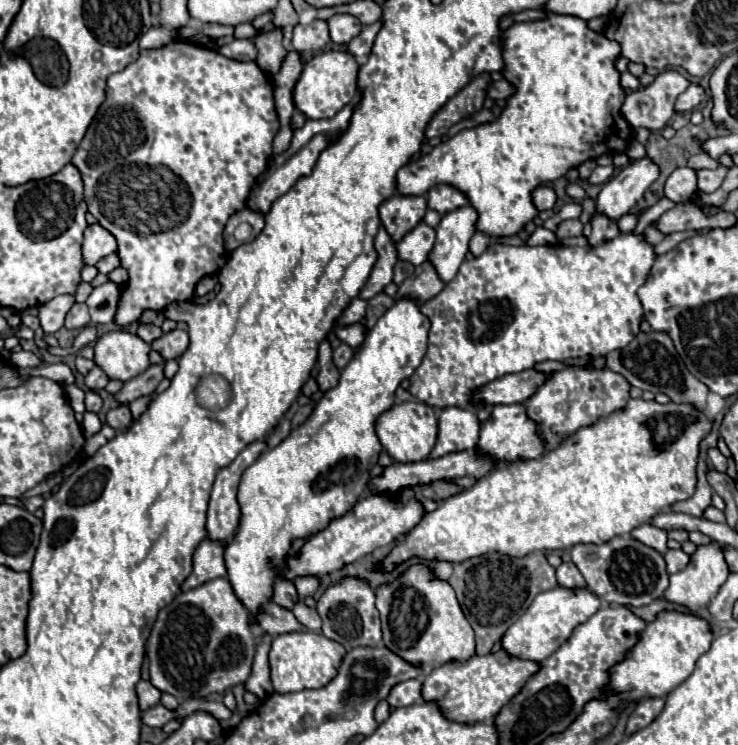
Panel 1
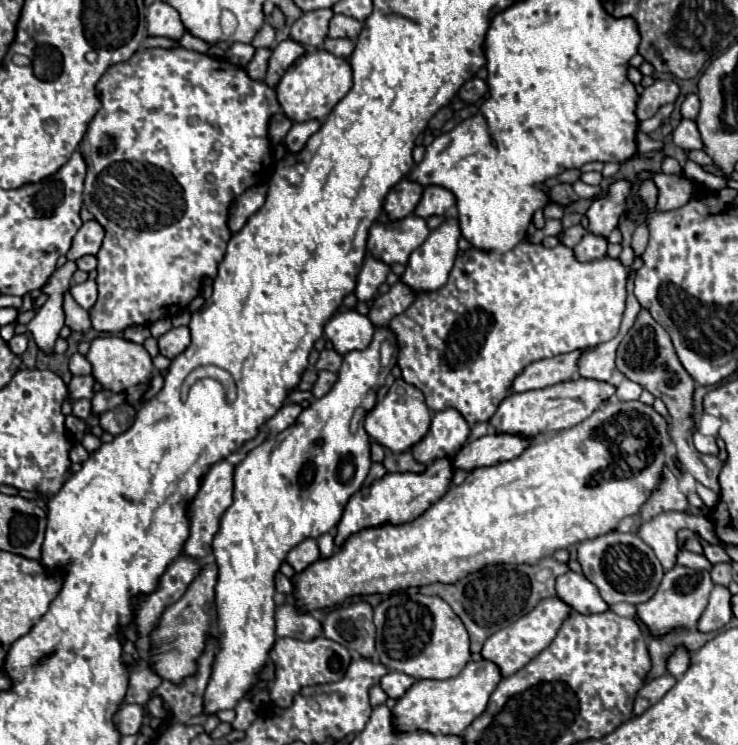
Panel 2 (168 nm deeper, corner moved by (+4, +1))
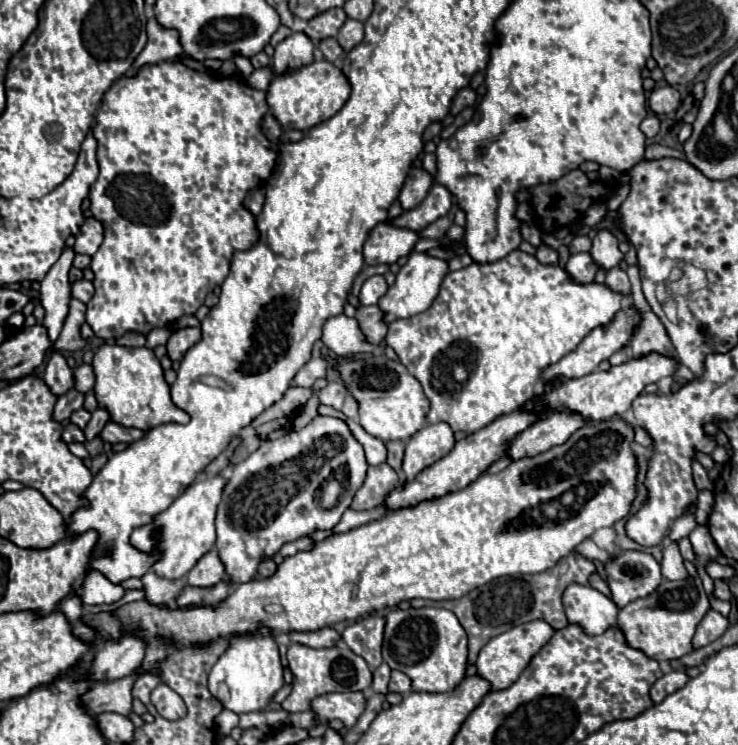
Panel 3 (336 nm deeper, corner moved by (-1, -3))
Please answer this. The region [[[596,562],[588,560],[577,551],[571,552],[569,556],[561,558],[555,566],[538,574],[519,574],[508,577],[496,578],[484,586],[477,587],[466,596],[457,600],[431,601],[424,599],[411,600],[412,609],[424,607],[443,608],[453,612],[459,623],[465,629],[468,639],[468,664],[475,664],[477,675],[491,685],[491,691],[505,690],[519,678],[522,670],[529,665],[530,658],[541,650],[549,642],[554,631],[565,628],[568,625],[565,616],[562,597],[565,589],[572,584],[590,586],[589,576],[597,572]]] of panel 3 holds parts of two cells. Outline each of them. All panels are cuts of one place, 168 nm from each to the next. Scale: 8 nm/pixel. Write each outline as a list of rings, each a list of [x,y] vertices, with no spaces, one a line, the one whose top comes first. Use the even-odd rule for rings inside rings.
[[[577,551],[571,552],[569,556],[561,558],[555,566],[538,574],[519,574],[508,577],[496,578],[484,586],[477,587],[466,596],[457,600],[431,601],[424,599],[411,600],[412,609],[424,607],[443,608],[453,612],[459,623],[465,629],[468,639],[468,664],[477,661],[481,648],[491,638],[512,630],[515,626],[525,622],[545,621],[553,631],[565,628],[568,625],[565,616],[562,597],[565,589],[572,584],[590,586],[589,576],[597,572],[596,562],[588,560]]]
[[[545,621],[525,622],[515,626],[512,630],[507,630],[504,634],[499,634],[495,638],[487,641],[481,648],[477,661],[474,663],[477,668],[477,675],[491,685],[491,691],[505,690],[519,678],[522,670],[529,665],[530,658],[541,650],[549,642],[554,631]]]

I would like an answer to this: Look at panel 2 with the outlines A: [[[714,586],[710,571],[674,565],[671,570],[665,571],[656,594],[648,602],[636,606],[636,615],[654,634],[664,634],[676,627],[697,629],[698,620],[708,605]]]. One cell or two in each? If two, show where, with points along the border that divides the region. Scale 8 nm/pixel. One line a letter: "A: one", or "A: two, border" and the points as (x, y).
A: one

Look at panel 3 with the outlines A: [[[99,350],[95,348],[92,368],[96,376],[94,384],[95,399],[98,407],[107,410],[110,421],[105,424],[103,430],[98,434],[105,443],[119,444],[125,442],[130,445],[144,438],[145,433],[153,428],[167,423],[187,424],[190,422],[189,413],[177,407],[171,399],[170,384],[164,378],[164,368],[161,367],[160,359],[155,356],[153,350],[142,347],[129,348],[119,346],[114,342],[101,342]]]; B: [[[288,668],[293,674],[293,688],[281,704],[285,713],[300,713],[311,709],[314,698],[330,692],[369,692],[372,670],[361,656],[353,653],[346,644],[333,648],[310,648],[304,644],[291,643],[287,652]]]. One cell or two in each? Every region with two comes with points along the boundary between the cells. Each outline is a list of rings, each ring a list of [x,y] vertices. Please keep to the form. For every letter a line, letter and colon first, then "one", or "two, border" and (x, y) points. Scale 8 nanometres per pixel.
A: two, border (110, 421), (126, 427), (137, 427), (144, 433)
B: one

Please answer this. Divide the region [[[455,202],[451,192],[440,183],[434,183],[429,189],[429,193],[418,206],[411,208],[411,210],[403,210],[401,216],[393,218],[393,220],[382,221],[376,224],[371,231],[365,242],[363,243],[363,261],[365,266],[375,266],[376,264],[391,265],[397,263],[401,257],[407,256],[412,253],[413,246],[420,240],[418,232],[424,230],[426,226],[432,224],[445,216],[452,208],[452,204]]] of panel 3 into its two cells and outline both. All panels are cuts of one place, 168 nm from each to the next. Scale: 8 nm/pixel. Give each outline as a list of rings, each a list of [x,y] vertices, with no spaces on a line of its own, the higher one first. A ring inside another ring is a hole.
[[[435,182],[418,206],[411,208],[411,210],[404,209],[401,216],[388,220],[388,223],[392,224],[392,226],[419,232],[435,222],[437,218],[445,216],[454,202],[453,195],[446,186]]]
[[[388,221],[379,222],[369,231],[363,243],[365,266],[397,263],[401,257],[412,253],[413,246],[418,240],[420,240],[418,232],[392,226]]]

